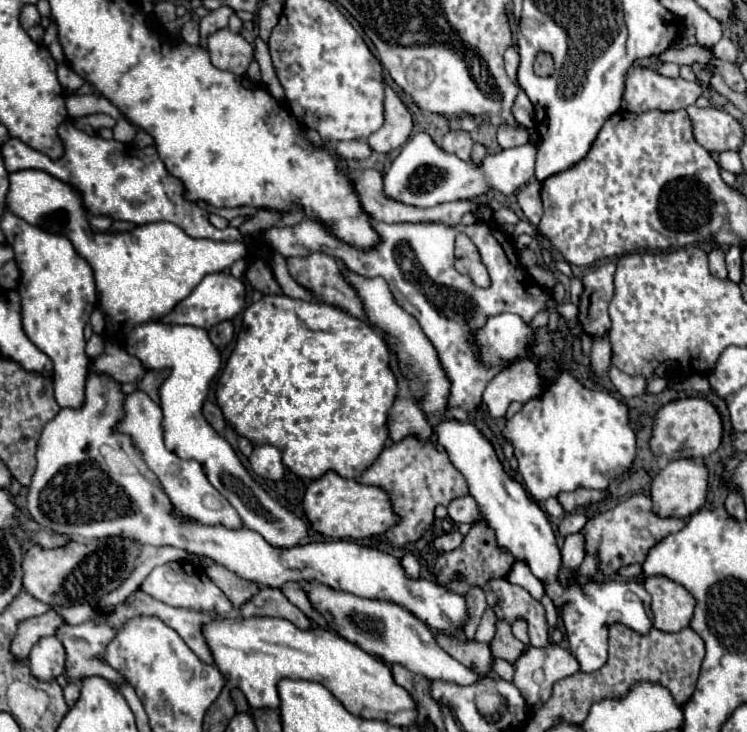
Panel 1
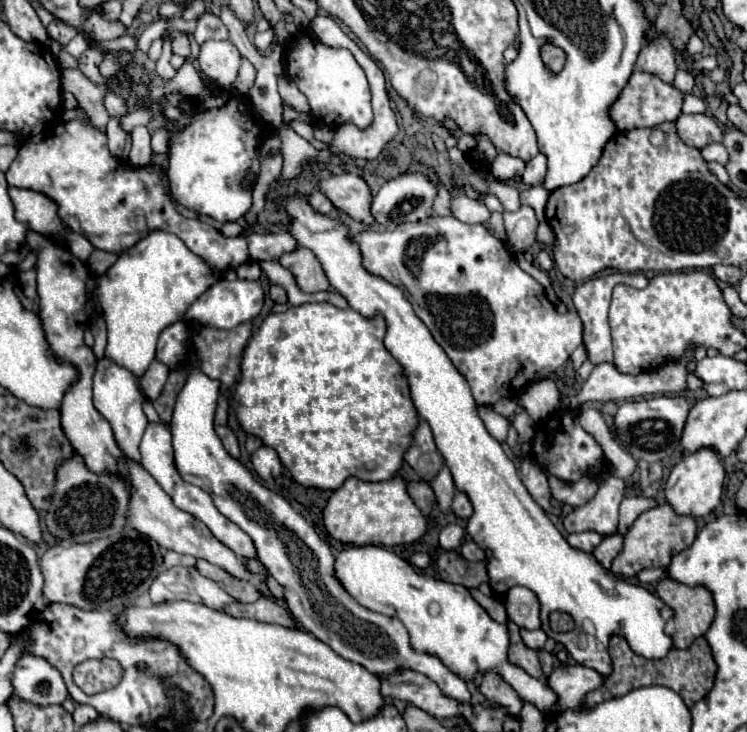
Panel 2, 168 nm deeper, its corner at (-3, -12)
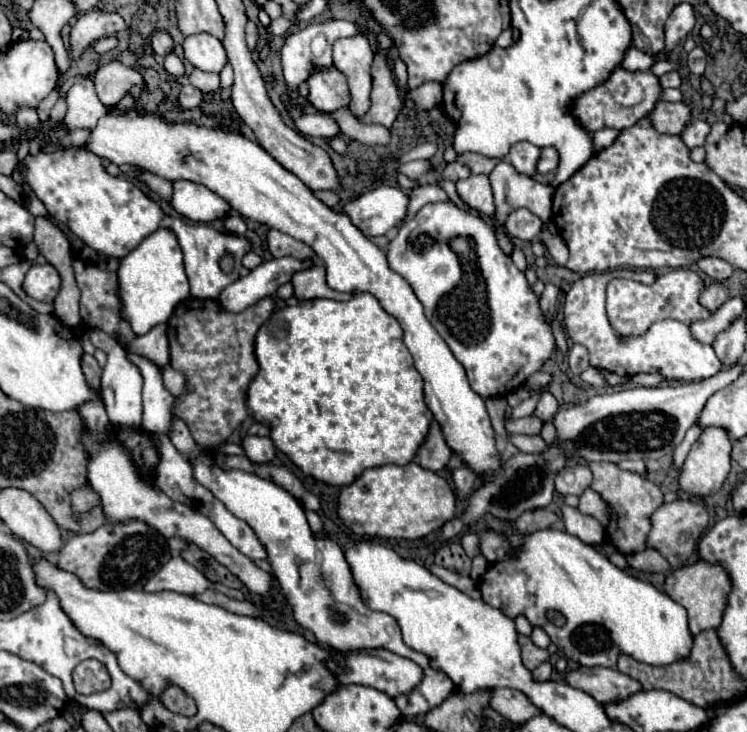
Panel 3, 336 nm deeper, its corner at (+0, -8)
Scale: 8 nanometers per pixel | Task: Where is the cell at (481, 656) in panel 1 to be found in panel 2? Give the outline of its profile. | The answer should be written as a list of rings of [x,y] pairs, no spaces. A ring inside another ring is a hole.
[[[486,672],[482,676],[482,682],[478,686],[478,690],[494,704],[502,704],[508,708],[508,712],[512,716],[518,716],[520,708],[522,708],[522,700],[520,696],[514,692],[514,688],[496,672]]]

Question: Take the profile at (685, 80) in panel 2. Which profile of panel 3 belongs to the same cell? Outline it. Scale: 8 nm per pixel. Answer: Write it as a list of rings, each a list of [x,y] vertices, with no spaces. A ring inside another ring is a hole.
[[[671,70],[671,72],[663,74],[663,76],[659,76],[659,84],[661,84],[663,88],[679,88],[681,78],[679,78],[679,74],[677,74],[675,70]]]

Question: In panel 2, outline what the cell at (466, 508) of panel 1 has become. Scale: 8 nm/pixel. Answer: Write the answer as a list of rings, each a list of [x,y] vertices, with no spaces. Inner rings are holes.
[[[456,492],[454,494],[454,502],[452,502],[452,512],[462,518],[462,520],[468,520],[472,516],[472,504],[468,500],[468,496],[464,492]]]

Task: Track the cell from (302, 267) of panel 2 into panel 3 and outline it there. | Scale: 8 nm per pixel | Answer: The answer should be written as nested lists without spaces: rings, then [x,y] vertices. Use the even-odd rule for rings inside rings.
[[[269,230],[267,232],[267,246],[269,246],[269,252],[279,258],[279,256],[297,256],[301,260],[307,260],[307,258],[313,258],[313,250],[301,242],[301,240],[295,240],[293,236],[285,234],[285,232],[279,232],[279,230]]]

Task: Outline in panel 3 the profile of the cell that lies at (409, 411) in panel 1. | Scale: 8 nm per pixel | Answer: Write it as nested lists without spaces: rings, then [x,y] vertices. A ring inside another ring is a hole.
[[[433,422],[431,424],[431,430],[429,430],[429,436],[425,440],[425,444],[419,448],[417,456],[415,456],[415,462],[427,470],[433,470],[433,472],[441,472],[449,458],[451,458],[451,448],[441,432],[441,426],[439,422]]]

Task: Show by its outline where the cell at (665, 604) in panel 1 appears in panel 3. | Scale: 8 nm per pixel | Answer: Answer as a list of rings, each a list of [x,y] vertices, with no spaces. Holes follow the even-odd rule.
[[[699,560],[693,566],[683,566],[683,568],[675,570],[675,572],[671,572],[667,576],[667,580],[665,580],[665,592],[675,602],[685,606],[685,610],[689,612],[691,634],[697,634],[701,630],[717,628],[721,624],[723,612],[725,612],[725,604],[727,604],[727,596],[731,592],[731,578],[723,570],[721,564],[711,564],[711,562]]]

